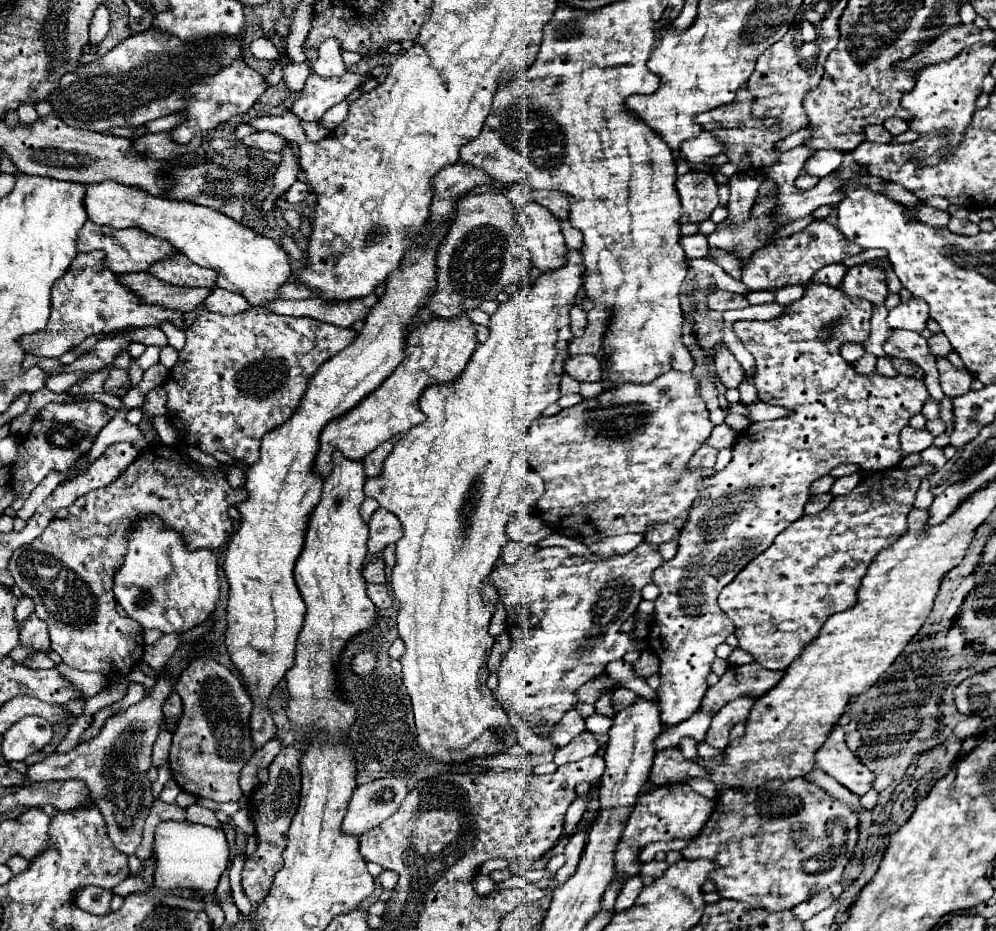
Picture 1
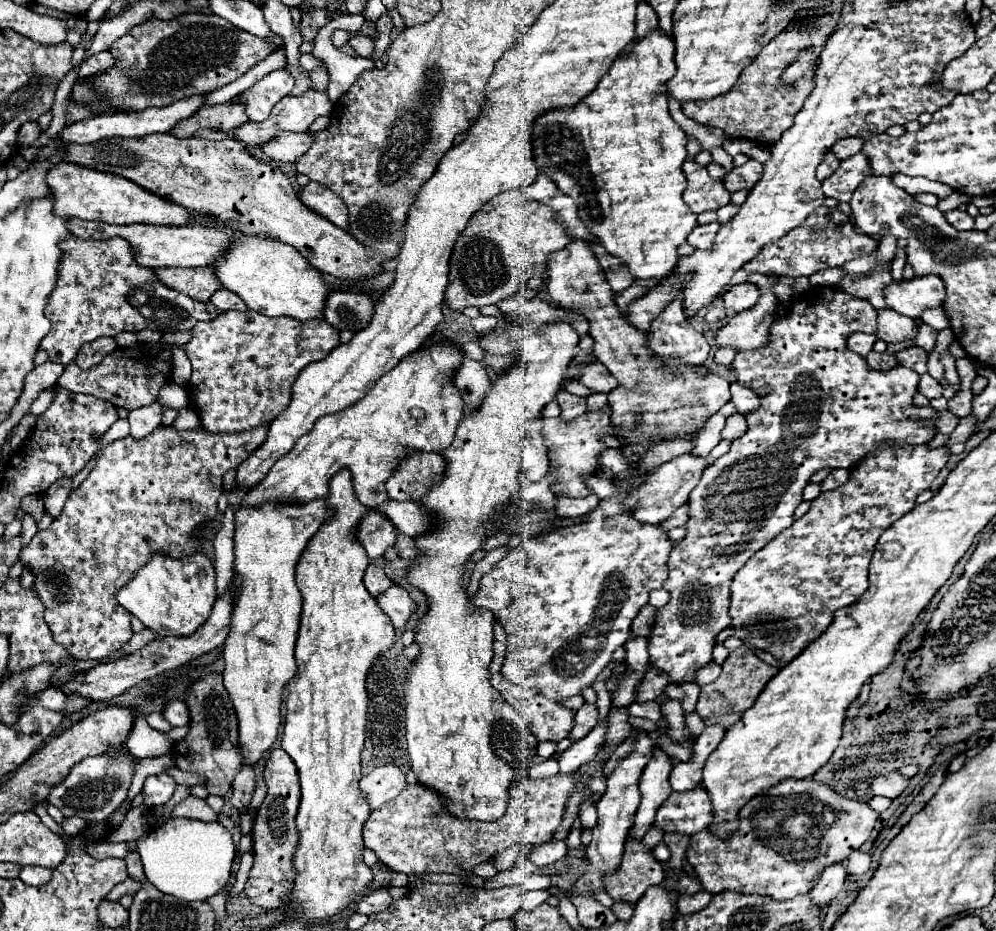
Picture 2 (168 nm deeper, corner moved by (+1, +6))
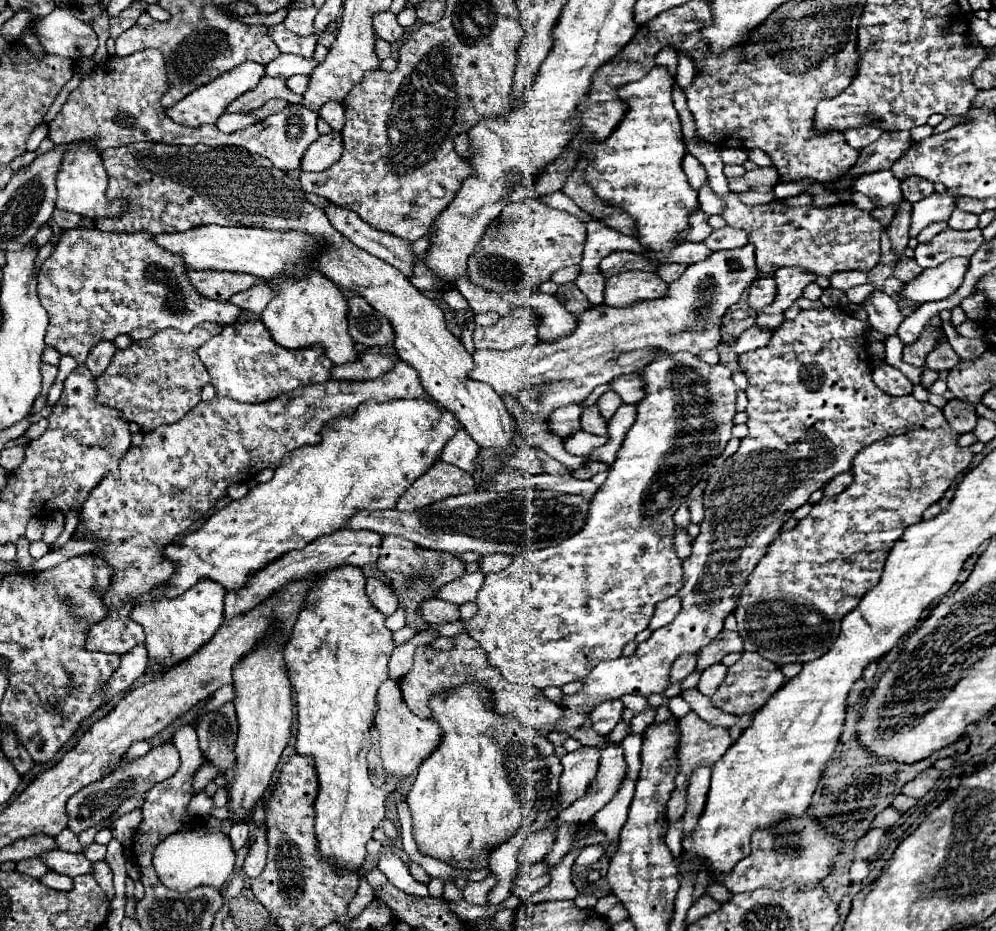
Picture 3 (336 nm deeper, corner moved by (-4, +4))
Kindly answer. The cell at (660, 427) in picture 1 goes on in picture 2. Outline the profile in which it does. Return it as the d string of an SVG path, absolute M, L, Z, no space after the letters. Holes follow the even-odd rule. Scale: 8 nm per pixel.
M605 407L597 413L585 413L585 415L577 417L573 423L563 423L561 417L555 417L555 419L543 419L543 425L545 425L543 437L545 437L545 443L549 447L551 467L559 473L555 493L569 495L569 497L585 497L585 495L593 493L585 485L583 473L597 471L597 467L599 467L597 457L605 449L605 443L599 437L605 433L613 433L613 425L609 421L609 407Z

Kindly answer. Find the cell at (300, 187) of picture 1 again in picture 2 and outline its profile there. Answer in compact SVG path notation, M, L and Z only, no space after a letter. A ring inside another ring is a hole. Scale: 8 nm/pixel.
M311 181L307 187L301 189L299 197L301 197L301 201L303 201L309 209L321 213L321 215L327 217L329 221L333 221L337 227L349 231L347 207L345 207L345 203L343 203L335 193L331 193L327 187L323 187L323 185Z

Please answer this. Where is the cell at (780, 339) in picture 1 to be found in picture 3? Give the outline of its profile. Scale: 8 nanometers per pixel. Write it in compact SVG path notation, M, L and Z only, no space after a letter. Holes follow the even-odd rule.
M824 307L818 310L801 310L794 321L784 321L768 345L748 351L738 357L742 373L748 377L748 437L740 441L740 449L726 459L706 481L702 493L704 501L704 521L700 523L700 535L692 541L692 553L682 561L684 567L684 585L678 591L682 599L682 609L670 625L664 625L638 645L634 655L620 657L608 663L594 667L584 679L584 689L576 695L564 697L564 707L580 711L582 705L600 705L604 699L622 697L624 689L648 689L648 663L672 663L682 653L700 653L724 627L724 619L734 613L736 599L740 597L742 587L746 585L748 575L758 565L768 545L780 535L780 529L792 513L804 505L810 495L824 487L834 475L850 471L854 455L888 435L902 435L914 429L940 429L948 427L948 421L942 409L920 403L912 395L892 397L878 389L872 381L870 357L866 351L868 323L852 317L840 307ZM782 391L792 391L792 401L786 403Z

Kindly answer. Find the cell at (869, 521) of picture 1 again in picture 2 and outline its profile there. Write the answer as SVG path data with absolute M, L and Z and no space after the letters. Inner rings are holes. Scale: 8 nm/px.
M881 445L875 453L869 453L867 457L863 457L861 461L857 461L853 467L851 467L851 477L849 481L843 485L843 487L837 487L833 491L827 491L827 493L821 493L815 501L811 501L811 509L801 517L797 519L791 527L787 527L785 531L781 531L775 539L771 539L763 549L759 549L735 575L733 583L731 583L731 607L729 607L729 615L731 615L731 629L733 629L733 635L739 637L747 647L751 649L761 649L761 651L767 651L771 653L773 657L777 657L779 661L783 663L789 663L793 661L809 643L813 643L815 639L819 639L823 635L823 631L831 625L833 621L833 615L837 609L841 607L847 607L851 603L855 603L869 587L869 581L867 581L867 573L869 573L869 563L871 563L871 557L873 557L873 551L875 551L875 545L881 537L881 533L877 531L885 531L889 529L897 519L901 519L905 513L909 513L915 505L915 499L917 495L921 495L925 489L931 487L933 479L939 475L939 471L945 467L945 463L949 461L949 455L951 451L945 447L937 447L937 449L931 449L929 445Z

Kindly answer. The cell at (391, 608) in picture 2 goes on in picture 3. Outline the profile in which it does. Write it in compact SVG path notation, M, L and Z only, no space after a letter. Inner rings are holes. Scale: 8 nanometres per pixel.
M440 599L422 601L418 607L418 613L428 623L450 623L450 621L460 619L458 605L448 603L448 601L440 601Z

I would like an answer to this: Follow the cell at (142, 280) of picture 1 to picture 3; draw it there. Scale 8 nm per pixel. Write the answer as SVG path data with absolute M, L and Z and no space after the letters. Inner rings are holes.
M188 271L188 281L200 291L200 295L214 301L228 301L234 293L240 293L260 279L248 273L224 273L224 271Z

